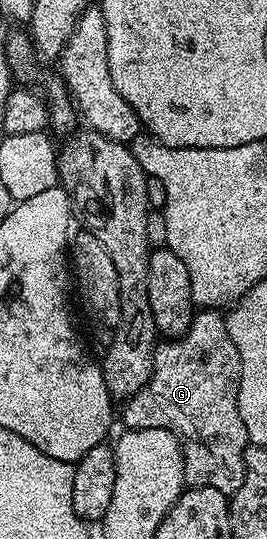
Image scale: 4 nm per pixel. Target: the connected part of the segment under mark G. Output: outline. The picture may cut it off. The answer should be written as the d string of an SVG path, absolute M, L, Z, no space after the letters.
M200 310L193 315L192 325L186 330L184 336L165 339L157 343L154 354L154 366L152 376L148 379L148 384L138 390L123 405L125 429L129 428L165 428L174 433L180 440L180 449L184 452L184 482L188 488L213 488L225 494L231 494L239 490L244 477L244 452L250 446L246 426L242 426L242 414L238 414L238 386L240 385L240 359L238 358L238 346L234 346L234 341L230 339L227 319L216 310Z

